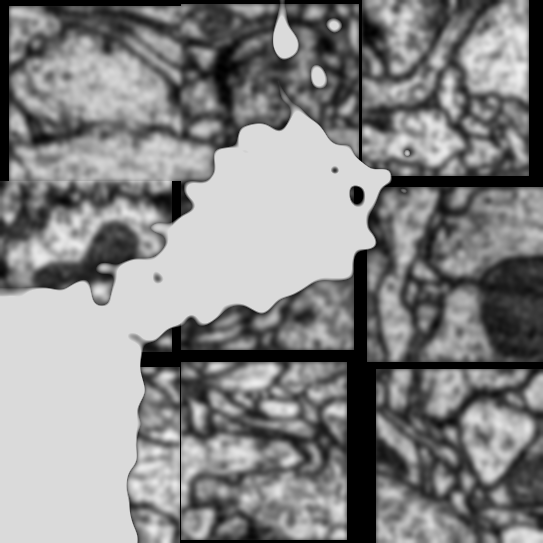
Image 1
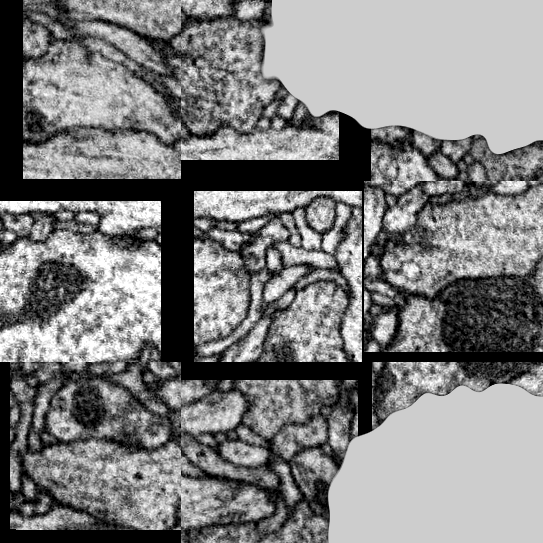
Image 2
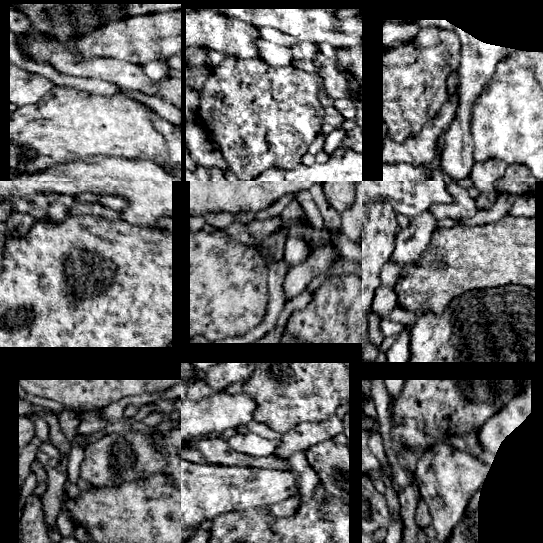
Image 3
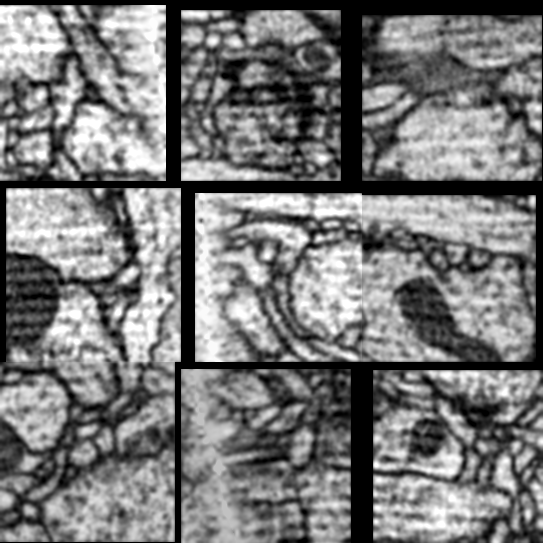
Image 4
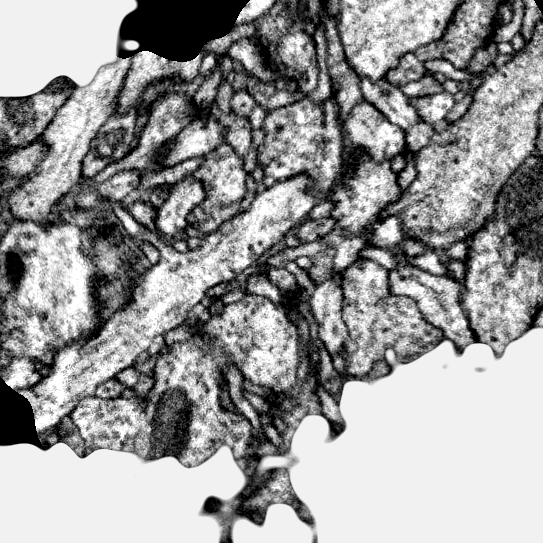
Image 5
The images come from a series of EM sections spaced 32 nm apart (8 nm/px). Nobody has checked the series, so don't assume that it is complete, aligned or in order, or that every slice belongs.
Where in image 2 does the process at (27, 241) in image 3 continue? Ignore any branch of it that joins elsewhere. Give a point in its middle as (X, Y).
(80, 298)

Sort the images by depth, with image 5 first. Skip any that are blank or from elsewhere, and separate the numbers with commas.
5, 4, 1, 2, 3

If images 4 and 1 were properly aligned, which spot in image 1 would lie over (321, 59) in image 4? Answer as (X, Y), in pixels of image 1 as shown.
(208, 22)

